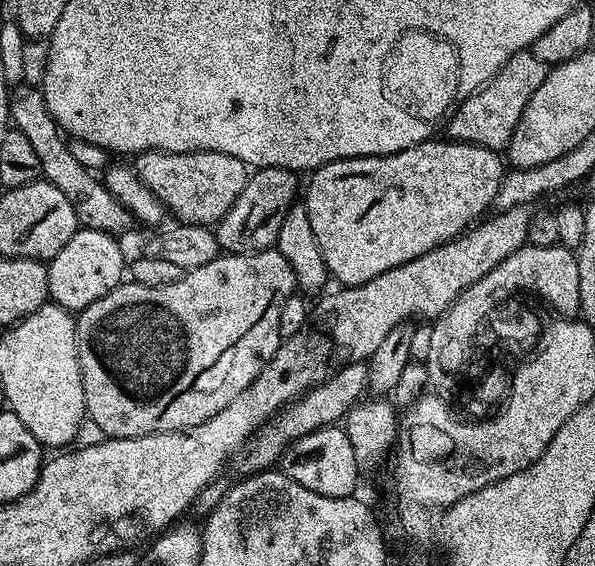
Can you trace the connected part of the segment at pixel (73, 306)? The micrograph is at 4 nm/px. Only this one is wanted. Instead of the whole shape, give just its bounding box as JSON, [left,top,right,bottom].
[48,230,127,313]

